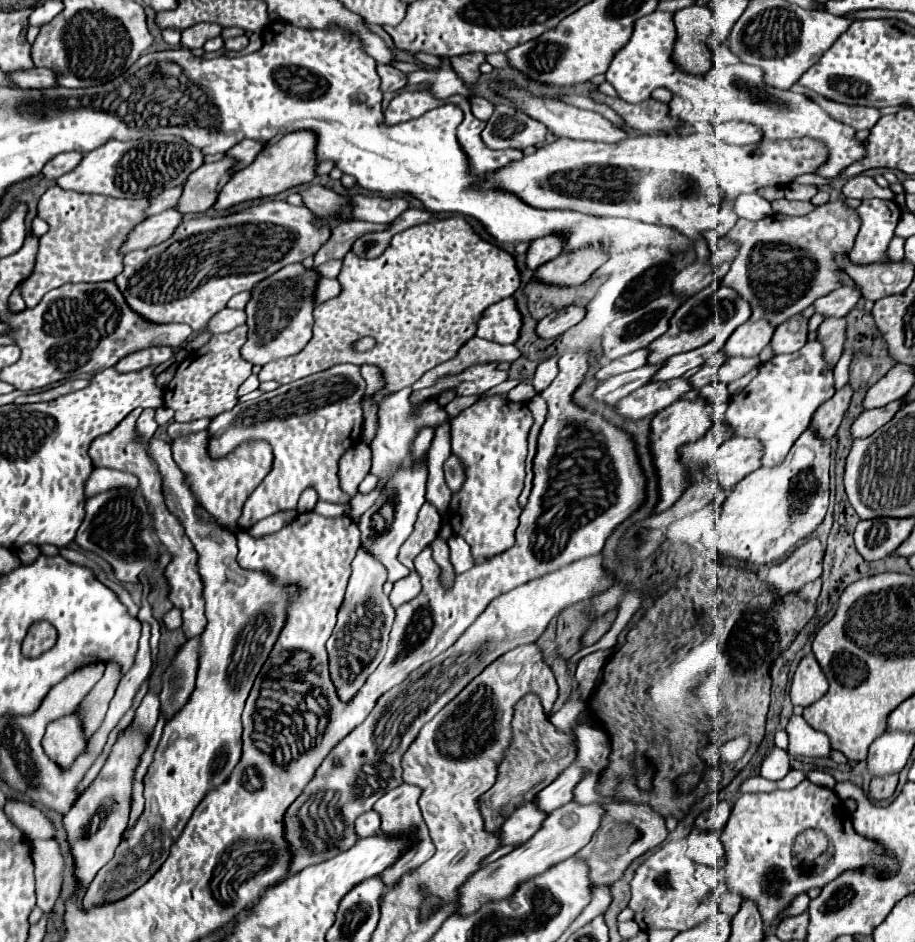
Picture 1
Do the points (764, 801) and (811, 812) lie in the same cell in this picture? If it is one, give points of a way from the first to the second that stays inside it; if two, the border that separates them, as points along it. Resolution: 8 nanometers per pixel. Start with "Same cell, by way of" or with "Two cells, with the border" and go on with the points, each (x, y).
Same cell, by way of (764, 802)

